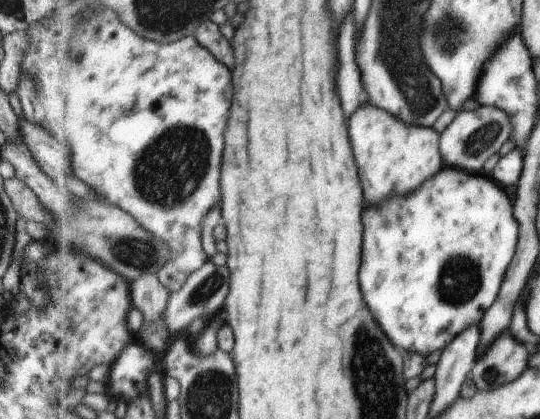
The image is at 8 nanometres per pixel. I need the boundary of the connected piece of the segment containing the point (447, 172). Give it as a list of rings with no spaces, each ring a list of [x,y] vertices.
[[[444,166],[442,172],[439,172],[434,178],[428,179],[426,188],[420,188],[418,192],[414,192],[414,196],[408,196],[408,198],[394,196],[394,200],[386,200],[386,204],[366,208],[366,244],[364,244],[364,260],[362,260],[362,292],[366,296],[366,304],[370,304],[370,310],[374,312],[374,316],[378,316],[378,324],[382,324],[382,328],[386,328],[390,340],[394,340],[394,344],[398,344],[398,348],[408,350],[408,352],[416,350],[420,354],[428,354],[428,352],[446,348],[458,334],[462,334],[471,324],[478,323],[484,318],[486,311],[498,298],[510,263],[513,262],[517,251],[519,222],[514,214],[514,206],[512,206],[508,194],[496,182],[492,182],[491,175],[469,173],[448,166]]]

